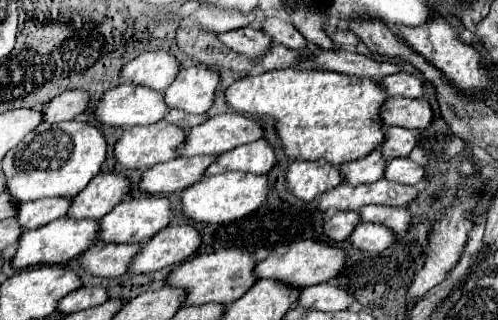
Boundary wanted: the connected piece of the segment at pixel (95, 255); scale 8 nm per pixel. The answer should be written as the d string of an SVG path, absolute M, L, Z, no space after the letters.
M98 241L82 255L82 267L100 277L120 277L128 271L130 261L134 259L134 253L142 249L142 243L134 245L122 245L122 243L104 243Z

